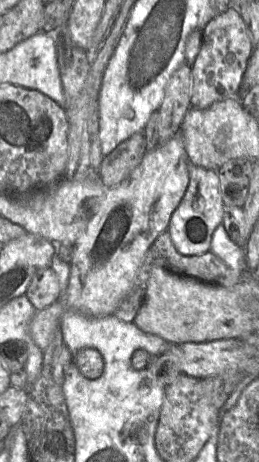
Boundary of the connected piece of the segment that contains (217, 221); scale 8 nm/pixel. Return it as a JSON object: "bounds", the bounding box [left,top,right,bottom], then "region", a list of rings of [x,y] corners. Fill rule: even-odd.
{"bounds":[168,162,224,255],"region":[[[191,162],[188,164],[189,184],[180,204],[173,212],[168,232],[176,250],[185,255],[202,255],[210,251],[216,228],[222,224],[224,204],[220,193],[218,173]]]}

